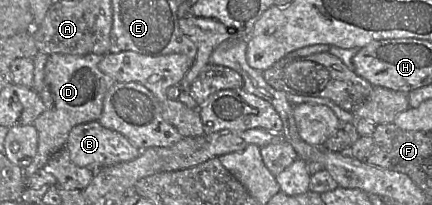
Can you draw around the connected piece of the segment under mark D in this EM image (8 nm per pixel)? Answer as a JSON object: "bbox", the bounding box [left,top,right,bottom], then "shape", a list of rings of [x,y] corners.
{"bbox":[23,54,115,185],"shape":[[[97,54],[49,56],[45,67],[44,86],[40,92],[45,110],[33,123],[38,132],[38,149],[32,162],[23,168],[25,185],[29,177],[44,168],[54,153],[65,147],[69,132],[74,126],[99,120],[105,95],[115,83],[114,79],[104,74],[98,67],[103,56]]]}

